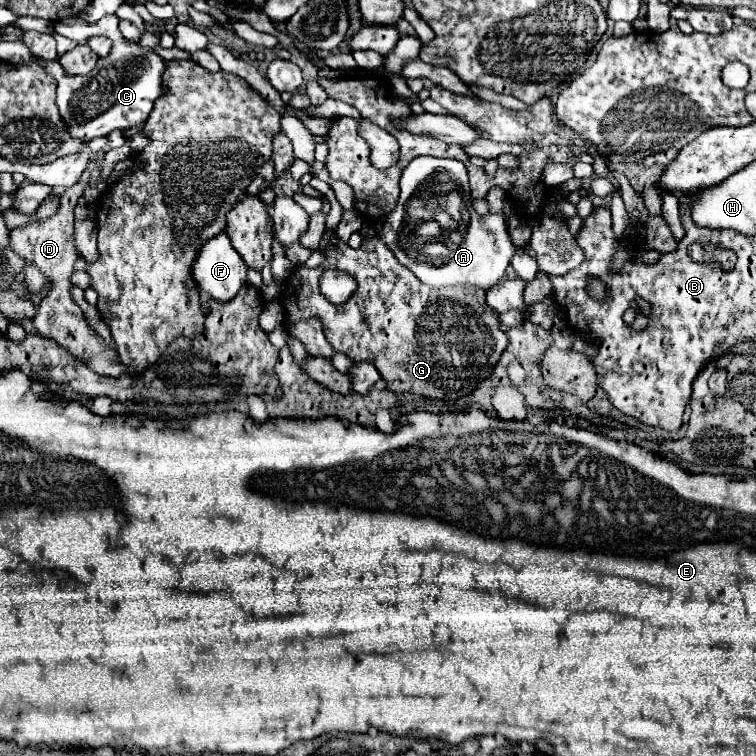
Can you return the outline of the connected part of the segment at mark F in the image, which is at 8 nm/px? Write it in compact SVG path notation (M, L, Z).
M222 232L200 248L192 276L202 292L214 300L228 302L246 284L246 270L246 262L234 250L228 234Z

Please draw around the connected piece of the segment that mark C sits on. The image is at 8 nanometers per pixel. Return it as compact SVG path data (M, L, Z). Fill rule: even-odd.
M106 14L96 24L84 24L79 16L64 18L53 25L54 32L63 35L78 44L84 43L88 37L104 35L112 38L114 46L110 52L110 66L104 66L104 72L92 72L90 76L70 76L66 72L50 72L58 80L58 110L62 116L62 122L66 124L66 132L72 138L78 138L82 142L90 142L96 136L106 136L114 128L134 128L146 122L148 114L152 112L156 96L162 92L162 70L164 60L156 56L150 48L144 48L140 44L126 44L122 40L122 34L118 32L118 18L116 14Z

